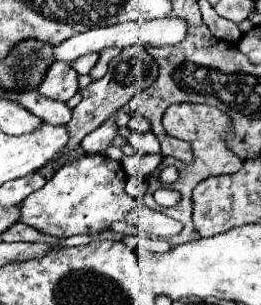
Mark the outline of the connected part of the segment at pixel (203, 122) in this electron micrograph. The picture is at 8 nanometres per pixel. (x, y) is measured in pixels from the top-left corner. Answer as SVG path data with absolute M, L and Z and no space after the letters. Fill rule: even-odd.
M178 103L178 105L170 105L170 107L166 109L166 113L164 113L164 129L166 129L172 137L184 139L184 141L192 143L192 147L194 147L194 161L192 161L190 165L184 165L184 163L180 163L178 159L164 157L162 163L156 167L156 171L150 175L148 189L146 189L146 195L144 195L142 203L144 203L146 207L150 207L150 209L162 211L164 215L168 215L168 217L172 217L172 219L176 219L176 221L180 221L180 223L184 225L184 229L182 229L178 235L172 237L172 243L170 243L170 245L174 245L174 247L176 247L176 245L182 245L182 243L188 243L188 241L194 241L194 239L200 237L198 231L194 231L194 225L192 225L192 199L190 199L190 195L192 195L194 187L196 187L200 181L204 181L204 179L208 179L208 177L212 177L212 175L236 173L236 171L242 169L242 159L240 159L236 153L232 153L226 143L222 143L222 137L226 135L226 127L230 127L228 115L226 115L224 111L220 111L220 109L216 109L216 107L210 107L210 105ZM170 165L174 165L174 167L178 169L180 177L178 177L172 185L164 185L164 183L160 181L160 173L162 173L164 167L170 167ZM164 187L166 187L166 189L176 189L176 191L182 193L182 201L180 201L176 207L166 209L166 207L160 207L160 205L154 201L154 197L152 197L154 191L156 191L156 189L164 189Z

